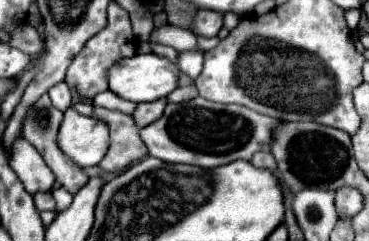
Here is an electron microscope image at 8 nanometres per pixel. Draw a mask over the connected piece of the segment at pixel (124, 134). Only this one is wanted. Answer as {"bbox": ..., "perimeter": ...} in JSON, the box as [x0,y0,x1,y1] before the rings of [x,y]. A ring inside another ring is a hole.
{"bbox":[74,102,148,172],"perimeter":[[[76,102],[74,108],[84,116],[98,116],[98,120],[110,124],[110,150],[98,164],[102,170],[122,172],[148,154],[146,144],[140,140],[140,130],[130,114],[98,108],[92,102]]]}

